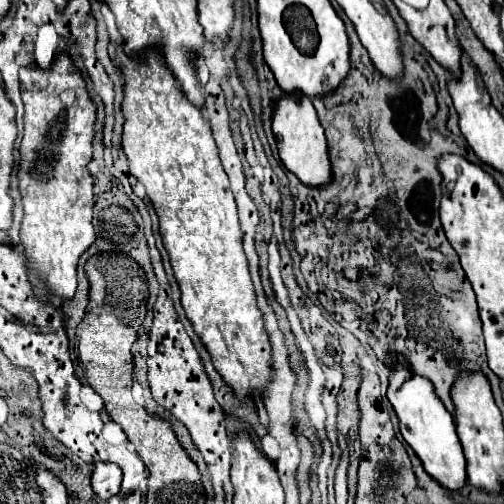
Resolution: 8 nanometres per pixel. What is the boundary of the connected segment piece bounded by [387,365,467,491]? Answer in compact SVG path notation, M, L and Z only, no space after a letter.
M393 365L387 395L401 421L401 435L407 441L407 445L415 451L415 455L421 459L425 471L445 489L463 489L467 485L467 471L463 449L455 431L455 421L451 413L443 407L441 399L435 395L431 381L411 373L407 367Z

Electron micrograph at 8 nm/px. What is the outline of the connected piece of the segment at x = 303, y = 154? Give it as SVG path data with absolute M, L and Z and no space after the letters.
M285 95L277 101L273 111L273 133L277 137L279 157L283 165L295 173L301 183L309 187L317 185L329 185L331 183L331 159L327 151L327 139L323 133L323 127L317 119L317 113L311 105L311 101L303 95Z

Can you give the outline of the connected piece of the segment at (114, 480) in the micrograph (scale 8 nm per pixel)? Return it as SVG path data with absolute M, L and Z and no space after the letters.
M101 461L95 463L91 485L101 499L109 499L117 495L121 485L121 469L115 463L101 463Z

